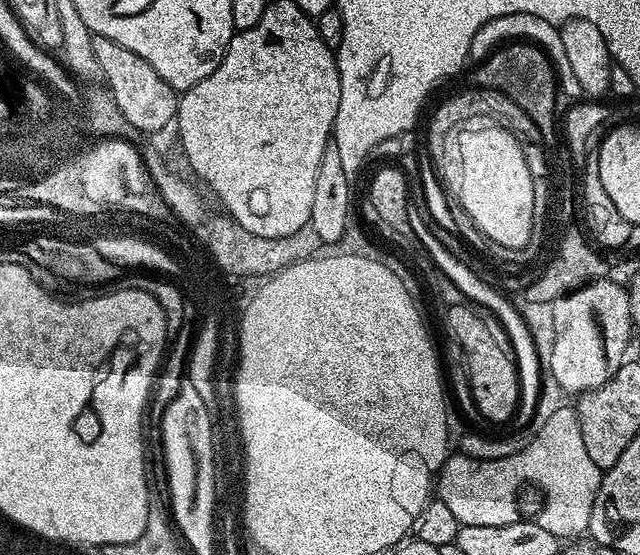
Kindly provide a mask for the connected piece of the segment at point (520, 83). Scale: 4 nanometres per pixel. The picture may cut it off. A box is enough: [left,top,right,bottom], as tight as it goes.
[471,41,558,148]

